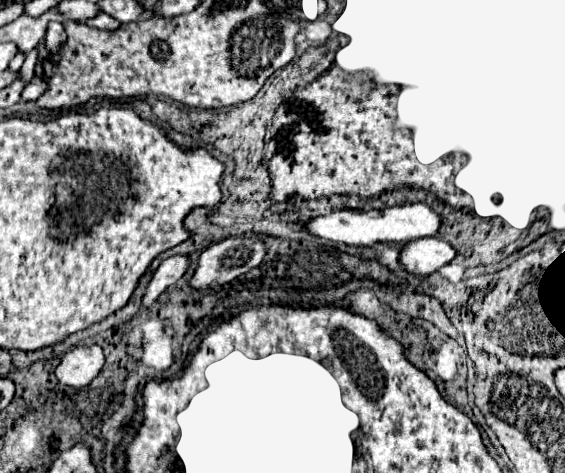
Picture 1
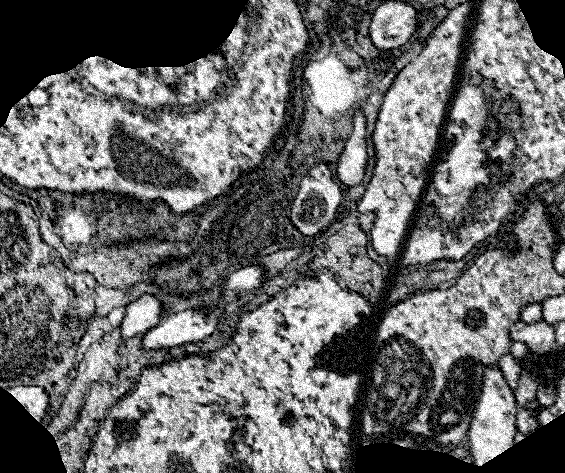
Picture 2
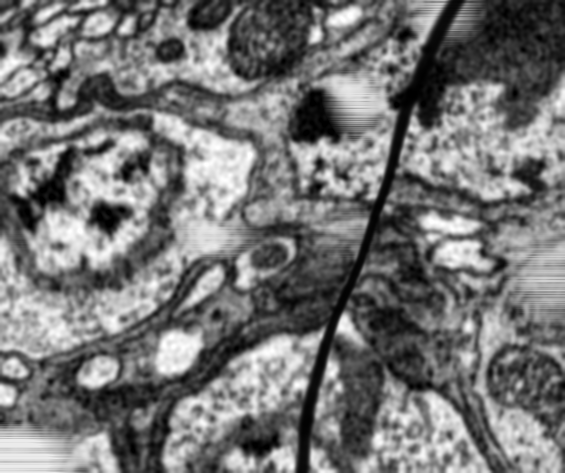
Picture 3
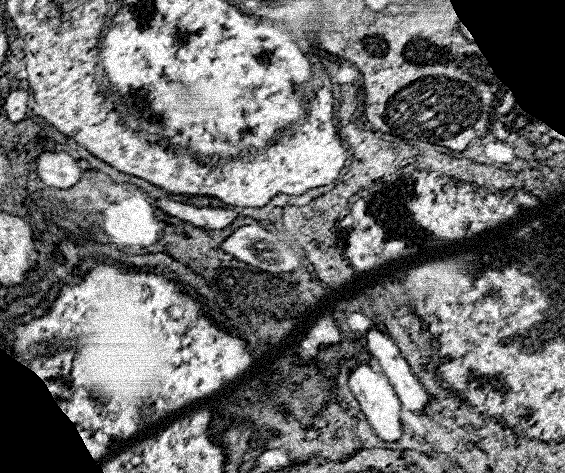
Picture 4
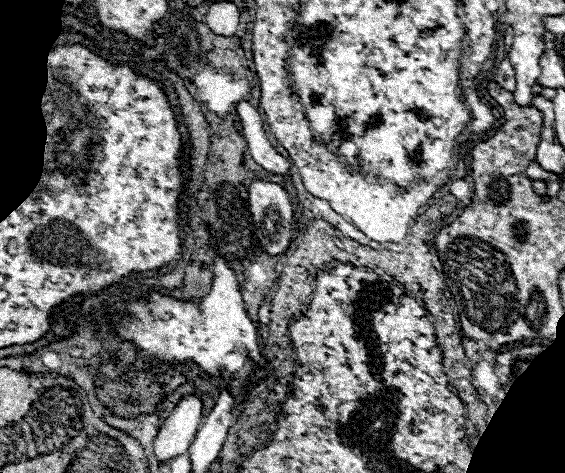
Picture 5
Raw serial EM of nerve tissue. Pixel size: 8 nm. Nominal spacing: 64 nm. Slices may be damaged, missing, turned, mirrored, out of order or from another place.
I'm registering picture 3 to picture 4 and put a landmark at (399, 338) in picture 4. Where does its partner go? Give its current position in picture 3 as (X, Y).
(446, 208)

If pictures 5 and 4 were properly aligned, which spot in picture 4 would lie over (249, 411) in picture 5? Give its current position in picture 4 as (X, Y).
(407, 339)

